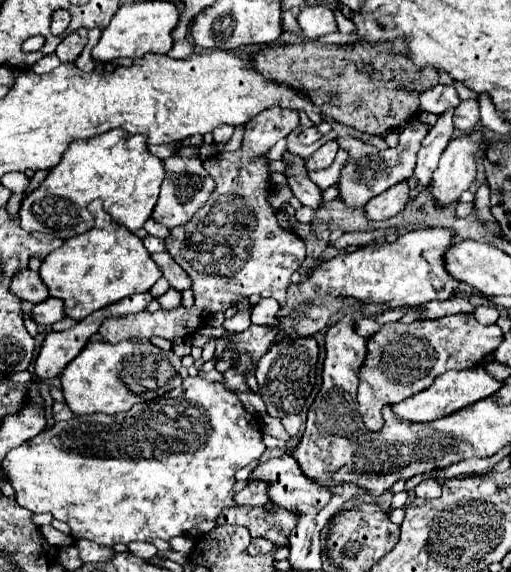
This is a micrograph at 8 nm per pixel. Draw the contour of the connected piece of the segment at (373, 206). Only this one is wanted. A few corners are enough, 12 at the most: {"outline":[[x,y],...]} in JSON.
{"outline":[[408,184],[392,186],[364,206],[370,222],[388,220],[408,204]]}

